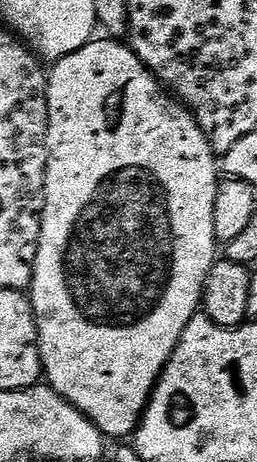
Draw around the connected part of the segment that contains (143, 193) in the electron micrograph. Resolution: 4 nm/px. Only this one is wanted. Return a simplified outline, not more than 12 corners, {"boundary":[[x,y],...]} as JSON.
{"boundary":[[127,44],[48,73],[47,384],[135,434],[218,161]]}

